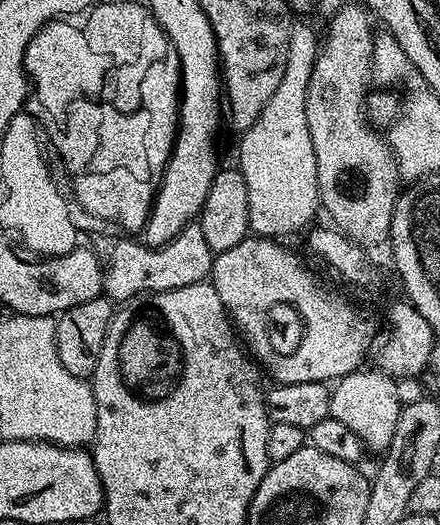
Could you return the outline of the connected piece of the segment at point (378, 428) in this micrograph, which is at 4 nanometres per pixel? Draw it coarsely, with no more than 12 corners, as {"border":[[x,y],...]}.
{"border":[[384,370],[336,380],[328,417],[385,452],[403,402]]}

